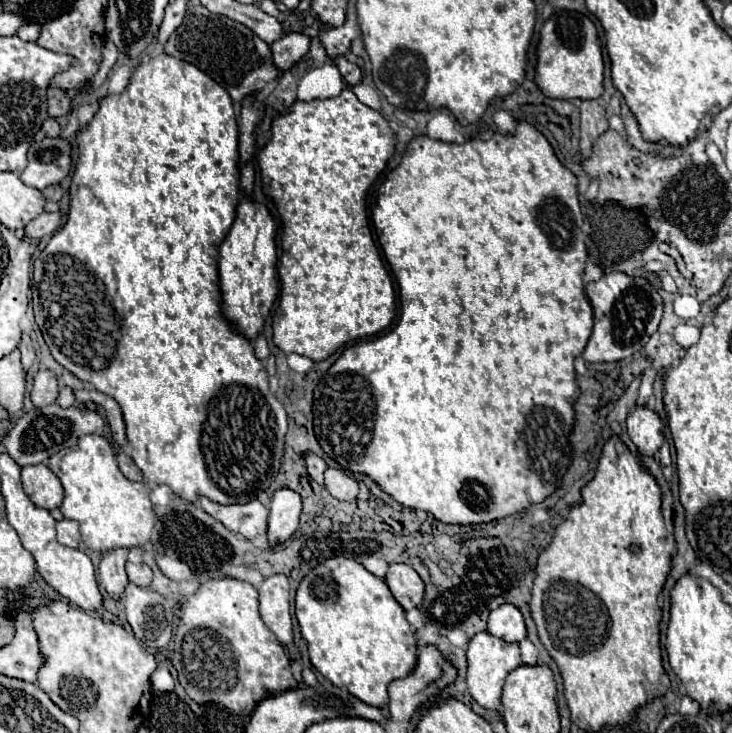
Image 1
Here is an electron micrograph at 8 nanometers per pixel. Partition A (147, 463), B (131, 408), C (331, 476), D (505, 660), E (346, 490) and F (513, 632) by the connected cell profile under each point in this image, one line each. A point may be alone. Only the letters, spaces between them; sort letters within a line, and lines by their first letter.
A B
C E
D
F

